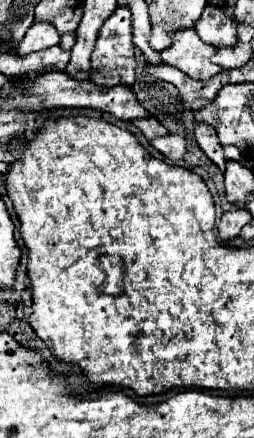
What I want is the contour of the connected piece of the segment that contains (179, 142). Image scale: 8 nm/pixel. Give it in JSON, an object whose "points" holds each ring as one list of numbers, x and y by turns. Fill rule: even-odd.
{"points":[[162,136,162,138,154,138,152,146,156,150,160,150,166,158,170,160,180,160,186,154,186,140,182,136]]}

